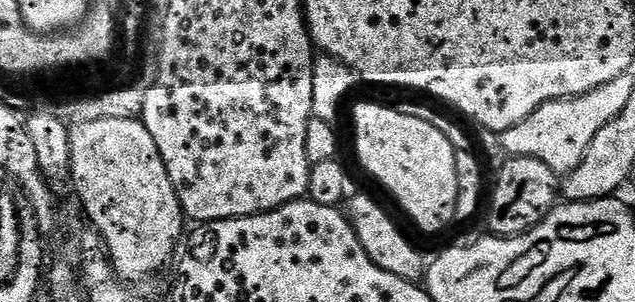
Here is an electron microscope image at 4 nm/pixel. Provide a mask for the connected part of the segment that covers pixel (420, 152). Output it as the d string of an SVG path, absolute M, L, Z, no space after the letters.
M361 102L353 110L353 134L357 137L357 158L361 166L377 182L382 182L389 189L389 194L405 209L405 214L421 230L429 234L437 234L448 222L454 221L453 213L459 192L459 180L455 168L457 151L453 149L451 140L439 132L439 128L431 128L427 120L419 120L407 115L400 108L380 106L377 102Z

